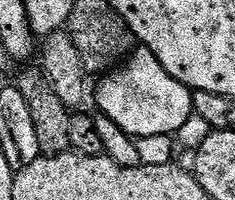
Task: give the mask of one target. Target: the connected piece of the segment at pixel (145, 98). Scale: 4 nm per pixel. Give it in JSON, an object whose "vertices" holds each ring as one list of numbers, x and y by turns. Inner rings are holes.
{"vertices":[[144,47,134,48,120,67,104,74,97,85,97,109,107,119,119,123,123,131,134,139,176,135,179,127,187,123,194,113,194,90,188,89,179,79,167,75,163,63]]}

